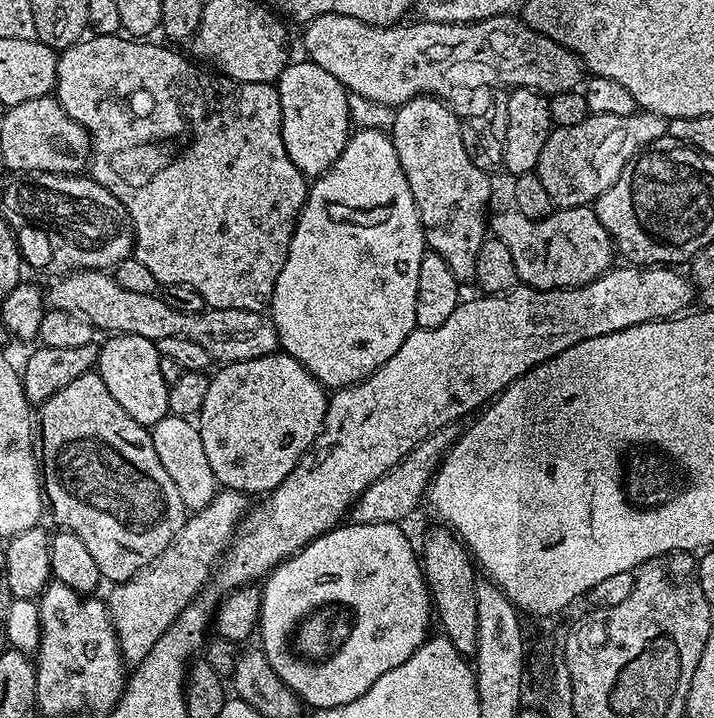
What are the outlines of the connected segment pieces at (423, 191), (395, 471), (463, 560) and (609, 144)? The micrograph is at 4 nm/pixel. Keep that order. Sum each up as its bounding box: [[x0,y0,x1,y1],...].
[[390,96,492,282],[350,423,462,524],[422,530,478,658],[536,110,667,209]]

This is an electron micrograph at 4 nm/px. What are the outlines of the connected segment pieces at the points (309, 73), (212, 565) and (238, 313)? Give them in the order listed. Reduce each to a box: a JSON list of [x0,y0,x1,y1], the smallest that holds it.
[[275,58,350,178],[106,488,249,666],[47,270,280,364]]

